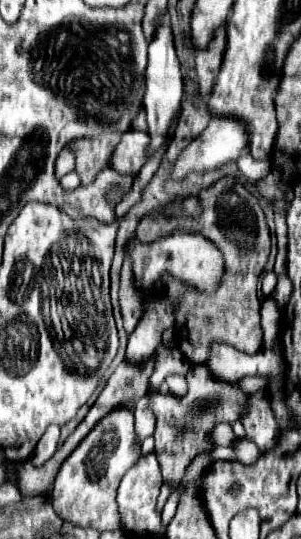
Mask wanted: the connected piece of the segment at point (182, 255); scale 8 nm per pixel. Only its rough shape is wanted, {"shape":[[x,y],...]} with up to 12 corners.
{"shape":[[173,234],[127,244],[139,288],[161,274],[205,294],[223,276],[221,252],[205,238]]}

